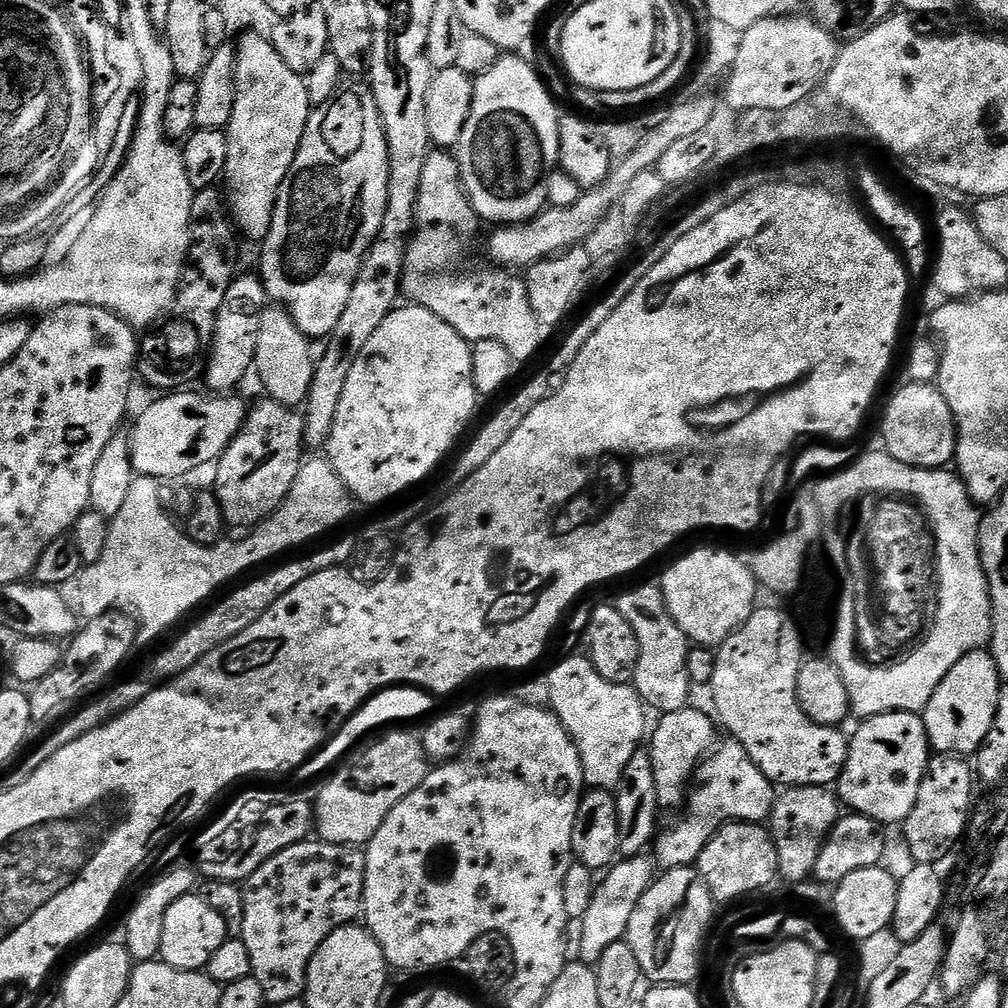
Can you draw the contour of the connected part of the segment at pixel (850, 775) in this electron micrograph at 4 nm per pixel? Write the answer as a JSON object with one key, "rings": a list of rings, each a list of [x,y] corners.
{"rings":[[[887,712],[881,716],[872,716],[859,726],[861,728],[850,736],[846,766],[838,781],[839,799],[847,807],[849,804],[853,813],[868,816],[882,826],[903,825],[904,819],[918,802],[918,786],[922,786],[922,778],[930,759],[930,745],[923,715],[915,712]]]}

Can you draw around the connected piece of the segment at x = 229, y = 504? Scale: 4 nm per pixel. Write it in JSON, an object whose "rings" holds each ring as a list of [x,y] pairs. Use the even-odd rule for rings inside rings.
{"rings":[[[261,398],[249,407],[248,417],[225,452],[214,464],[214,495],[229,525],[251,530],[263,524],[290,494],[305,459],[304,418],[295,408]]]}

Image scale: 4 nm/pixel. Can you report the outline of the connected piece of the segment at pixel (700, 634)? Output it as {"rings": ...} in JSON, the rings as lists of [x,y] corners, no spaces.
{"rings":[[[696,548],[676,560],[658,581],[668,613],[693,645],[715,649],[734,634],[758,607],[758,583],[748,564],[720,548]]]}

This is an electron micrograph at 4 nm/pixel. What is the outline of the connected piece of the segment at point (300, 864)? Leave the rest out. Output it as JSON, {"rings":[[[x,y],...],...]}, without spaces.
{"rings":[[[309,838],[294,846],[286,846],[274,854],[254,874],[243,881],[244,913],[242,934],[250,954],[252,976],[262,985],[265,1005],[282,1006],[291,1000],[300,1000],[306,986],[306,974],[318,946],[342,926],[353,923],[361,915],[364,906],[364,879],[366,862],[359,847],[347,844],[331,844],[319,838]]]}

